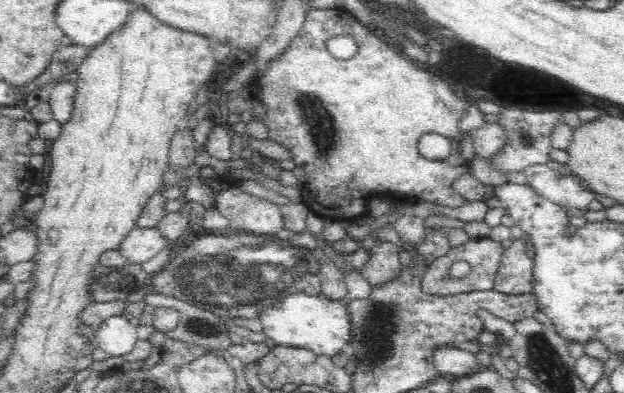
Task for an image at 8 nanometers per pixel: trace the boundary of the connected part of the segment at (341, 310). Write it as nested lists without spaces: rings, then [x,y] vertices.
[[[324,294],[287,295],[281,302],[266,304],[260,310],[258,318],[267,338],[272,338],[277,345],[308,348],[322,356],[332,357],[340,350],[345,350],[350,338],[350,320],[346,302],[328,299]]]

